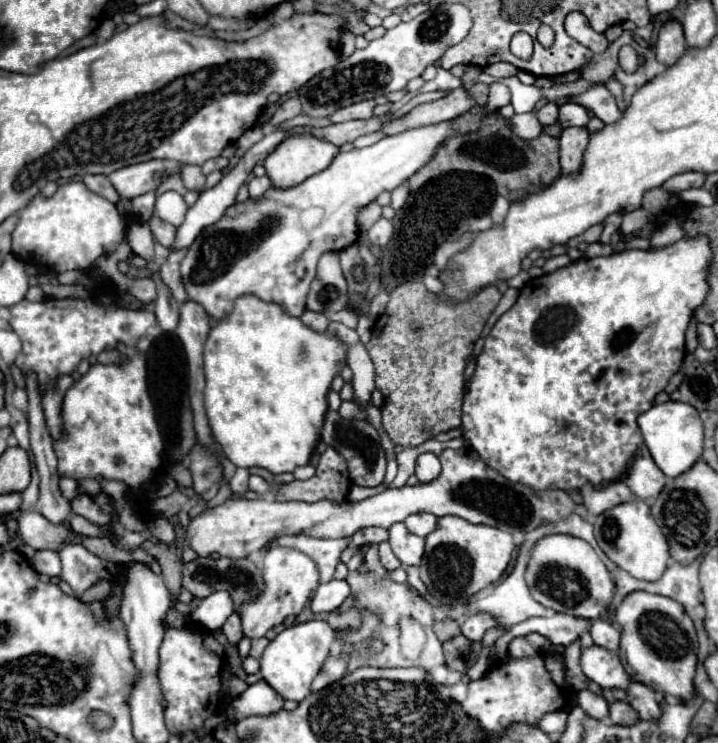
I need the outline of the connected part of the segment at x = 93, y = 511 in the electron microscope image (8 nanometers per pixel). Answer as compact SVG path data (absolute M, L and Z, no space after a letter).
M80 495L80 497L72 499L72 511L74 511L76 515L86 517L90 523L96 523L96 525L102 525L102 527L106 527L106 525L112 523L110 513L104 513L104 511L96 505L96 501L92 501L90 495Z

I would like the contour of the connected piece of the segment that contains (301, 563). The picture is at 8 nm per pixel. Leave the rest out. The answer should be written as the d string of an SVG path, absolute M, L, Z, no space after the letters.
M272 547L264 555L262 563L262 573L264 573L264 589L258 595L256 601L244 603L238 613L242 619L244 635L254 639L254 637L264 637L268 629L280 625L288 615L300 615L304 605L310 601L312 591L318 585L318 573L316 573L316 563L310 557L304 557L304 553L296 553L294 549L284 549L284 547Z

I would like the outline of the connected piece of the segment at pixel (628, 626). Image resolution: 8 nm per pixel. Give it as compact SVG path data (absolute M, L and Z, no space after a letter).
M646 591L628 593L616 607L614 625L620 631L620 649L626 649L626 663L636 681L678 701L692 697L698 639L692 619L678 601Z

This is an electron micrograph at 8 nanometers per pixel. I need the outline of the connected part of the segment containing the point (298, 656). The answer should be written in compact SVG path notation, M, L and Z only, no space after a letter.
M306 621L300 625L292 625L284 629L270 645L264 649L260 657L260 675L262 679L284 699L302 701L310 695L310 685L320 671L324 659L328 657L330 645L336 639L336 631L326 621Z

